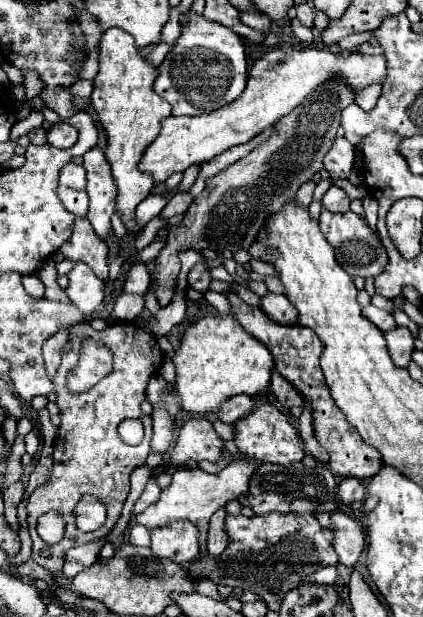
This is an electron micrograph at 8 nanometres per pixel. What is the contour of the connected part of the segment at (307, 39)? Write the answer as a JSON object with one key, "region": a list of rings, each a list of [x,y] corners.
{"region":[[[293,20],[293,22],[291,22],[291,30],[293,30],[293,34],[295,34],[295,38],[297,38],[299,42],[305,42],[305,44],[313,44],[313,42],[315,42],[313,32],[311,32],[309,28],[301,26],[297,20]]]}

